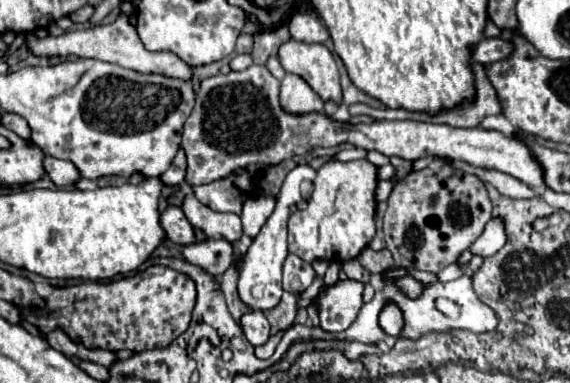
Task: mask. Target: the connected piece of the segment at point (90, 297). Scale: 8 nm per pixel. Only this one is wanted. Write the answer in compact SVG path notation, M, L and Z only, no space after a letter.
M152 265L144 273L136 273L118 281L110 283L80 283L74 287L62 287L54 289L50 297L46 297L44 309L22 309L22 317L38 327L42 333L50 333L54 329L64 329L74 341L84 343L86 347L100 347L108 351L122 351L122 349L134 349L134 351L146 351L156 347L168 347L176 337L180 337L192 319L192 309L196 305L196 283L170 267Z

